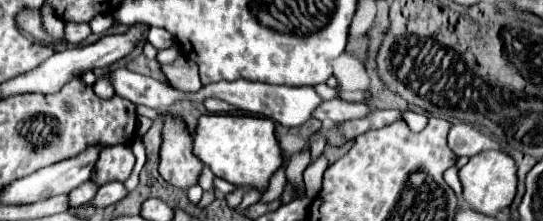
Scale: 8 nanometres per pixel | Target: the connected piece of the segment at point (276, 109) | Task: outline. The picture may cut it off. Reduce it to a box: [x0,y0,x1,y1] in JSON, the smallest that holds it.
[190,79,322,127]

